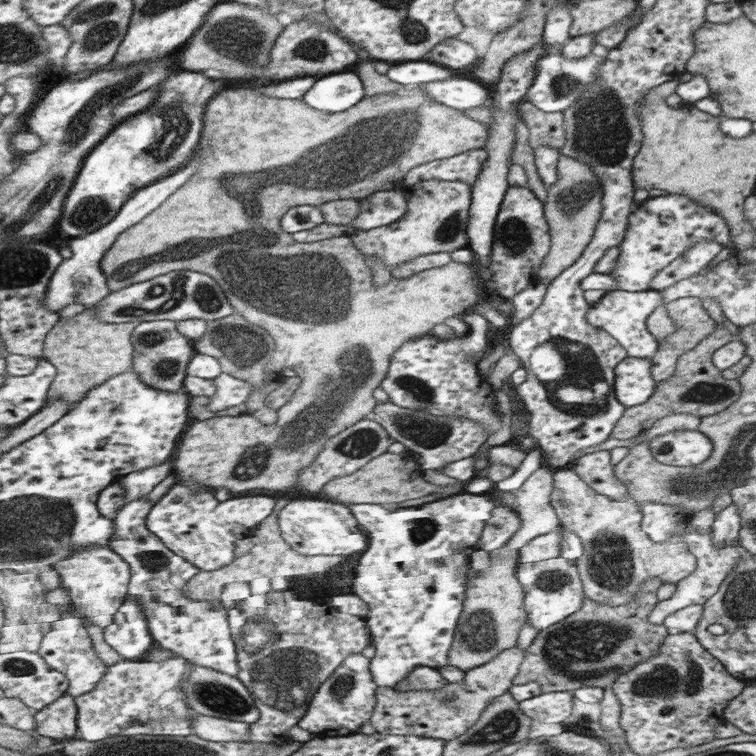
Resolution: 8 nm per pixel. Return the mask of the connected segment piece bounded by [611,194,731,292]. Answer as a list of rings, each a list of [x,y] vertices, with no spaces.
[[[657,196],[645,200],[635,212],[631,212],[631,226],[627,238],[621,242],[617,268],[611,272],[617,278],[617,286],[627,292],[645,292],[651,290],[651,280],[675,258],[683,256],[691,246],[699,242],[715,242],[721,248],[727,248],[731,242],[729,228],[723,218],[685,196]]]

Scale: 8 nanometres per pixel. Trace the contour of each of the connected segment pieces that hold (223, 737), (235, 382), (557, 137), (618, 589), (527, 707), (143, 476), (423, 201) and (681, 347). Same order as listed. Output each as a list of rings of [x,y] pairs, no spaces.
[[[197,716],[195,736],[209,740],[211,744],[227,744],[227,742],[249,742],[253,738],[253,724],[249,722],[231,722],[223,718]]]
[[[221,374],[217,380],[217,394],[211,398],[211,410],[227,410],[227,408],[235,408],[241,406],[249,400],[249,396],[253,394],[253,386],[245,380],[239,380],[231,374]]]
[[[521,100],[517,106],[519,118],[529,126],[529,146],[539,150],[541,146],[549,146],[555,150],[561,150],[565,146],[565,122],[563,112],[547,114],[539,108],[535,108],[531,102]]]
[[[573,468],[553,472],[551,506],[559,518],[559,526],[577,534],[585,544],[585,554],[577,560],[577,566],[585,582],[585,596],[593,602],[627,606],[649,578],[659,578],[663,584],[677,584],[697,568],[697,560],[679,538],[655,544],[641,530],[643,518],[637,502],[615,502],[597,494],[575,474]]]
[[[547,692],[519,702],[519,710],[539,724],[563,724],[573,714],[573,696],[569,692]]]
[[[165,462],[165,464],[157,464],[153,468],[133,472],[127,478],[121,478],[129,490],[129,502],[151,494],[173,472],[173,468],[175,468],[173,462]]]
[[[425,180],[415,186],[409,186],[405,200],[405,216],[397,222],[373,228],[367,232],[355,232],[351,242],[361,252],[363,260],[377,258],[383,264],[383,270],[391,272],[393,268],[429,254],[451,254],[469,244],[469,216],[473,206],[471,188],[465,182],[441,182]]]
[[[677,298],[675,302],[669,302],[665,310],[679,326],[679,330],[669,334],[667,340],[649,358],[653,362],[651,374],[657,384],[669,380],[673,376],[677,358],[683,352],[695,348],[697,342],[703,340],[717,326],[715,320],[711,320],[701,308],[701,298]]]

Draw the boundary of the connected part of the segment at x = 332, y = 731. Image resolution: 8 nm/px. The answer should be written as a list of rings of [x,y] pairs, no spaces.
[[[353,654],[353,658],[345,658],[343,666],[339,670],[335,670],[323,684],[319,684],[313,698],[309,698],[309,708],[305,710],[305,714],[297,722],[297,726],[315,734],[315,736],[321,736],[321,738],[345,738],[345,736],[351,736],[353,732],[359,732],[359,726],[367,718],[373,718],[373,710],[377,706],[377,698],[375,698],[377,682],[373,680],[373,674],[369,672],[369,666],[371,666],[371,660],[363,658],[361,654]]]

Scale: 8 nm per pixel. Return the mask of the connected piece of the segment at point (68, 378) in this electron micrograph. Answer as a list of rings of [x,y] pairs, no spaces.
[[[85,310],[73,320],[61,320],[53,332],[49,334],[45,342],[45,358],[49,362],[57,362],[57,382],[53,382],[53,390],[49,392],[49,404],[51,402],[67,402],[71,410],[77,408],[79,402],[83,402],[89,392],[99,388],[101,384],[109,382],[115,376],[129,374],[135,370],[135,344],[133,334],[137,330],[135,322],[127,324],[105,324],[97,318],[97,312]]]

